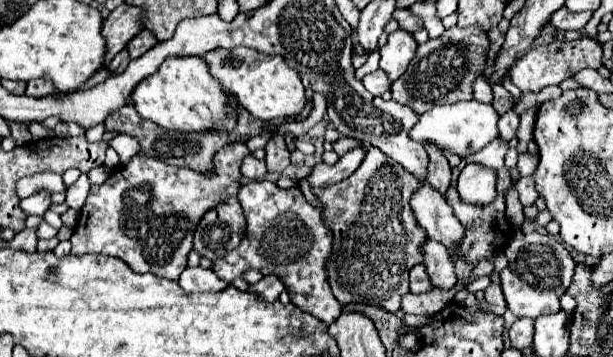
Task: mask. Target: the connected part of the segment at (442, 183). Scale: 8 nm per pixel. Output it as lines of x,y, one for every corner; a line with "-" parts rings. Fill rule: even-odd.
424,141
422,143
428,157
430,157
430,165
428,165
428,181
432,187
436,187
442,195
446,193
448,185
450,185
450,165
448,165
448,159
442,155
442,151
430,143
430,141

